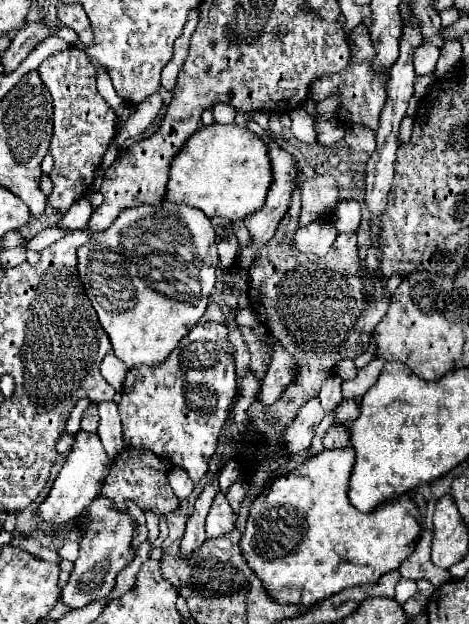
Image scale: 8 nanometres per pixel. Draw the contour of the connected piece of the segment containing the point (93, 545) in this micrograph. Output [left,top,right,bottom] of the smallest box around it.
[61,496,137,608]

